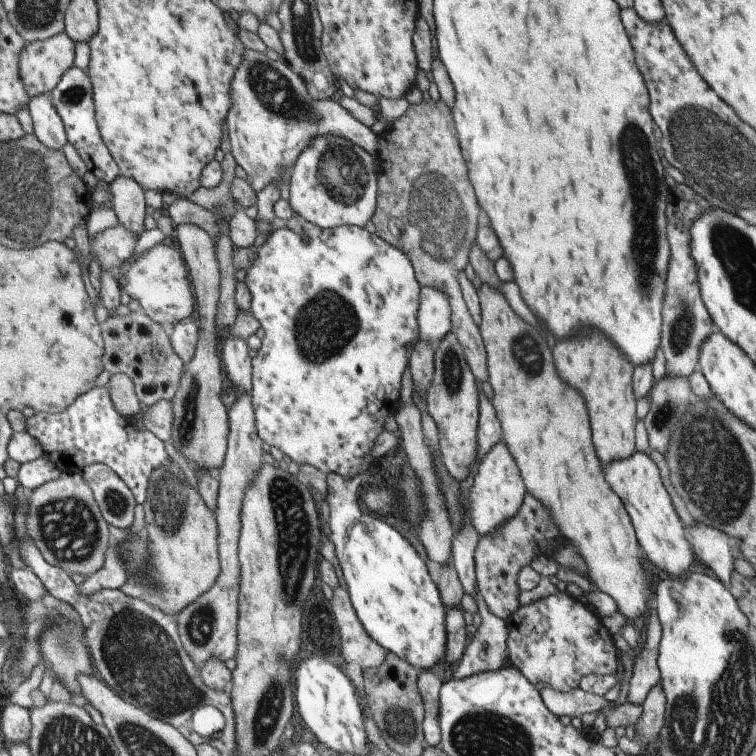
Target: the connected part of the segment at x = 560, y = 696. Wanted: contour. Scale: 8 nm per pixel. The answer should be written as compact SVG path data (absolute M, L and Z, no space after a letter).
M543 687L539 691L545 708L558 718L561 716L579 717L585 712L610 711L617 708L614 702L605 700L604 695L590 694L579 688L569 690L569 692L559 692L552 688Z

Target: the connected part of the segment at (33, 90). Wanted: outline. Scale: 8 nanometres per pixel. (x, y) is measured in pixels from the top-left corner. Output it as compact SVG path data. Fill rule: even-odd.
M64 32L45 40L24 43L17 68L27 98L41 94L49 96L61 75L73 67L74 50L74 42Z

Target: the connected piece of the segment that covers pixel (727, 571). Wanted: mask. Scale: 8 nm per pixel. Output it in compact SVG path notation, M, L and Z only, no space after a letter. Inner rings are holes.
M705 524L687 525L685 528L692 553L699 558L706 570L725 586L729 586L733 560L741 558L739 542Z

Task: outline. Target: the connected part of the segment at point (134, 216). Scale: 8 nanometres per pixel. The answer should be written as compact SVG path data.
M117 175L109 184L112 211L117 220L127 232L138 236L144 231L143 217L145 216L144 190L130 178Z

